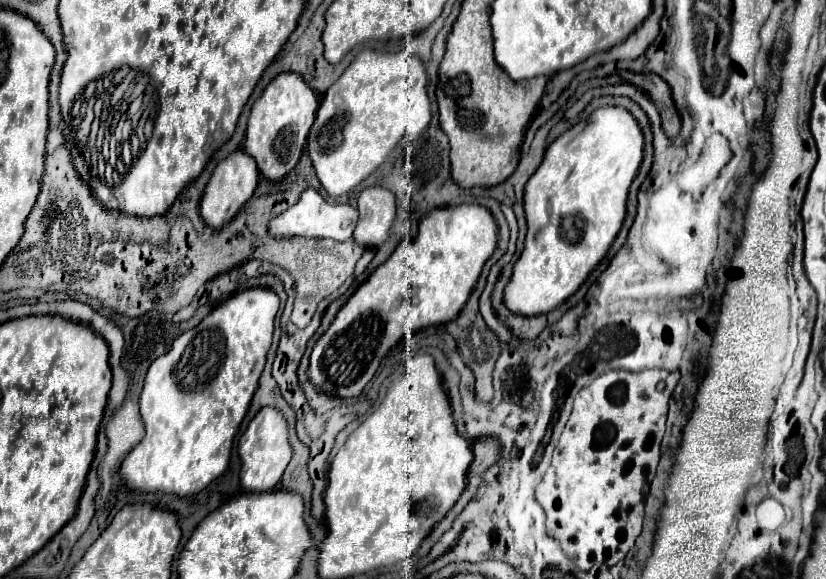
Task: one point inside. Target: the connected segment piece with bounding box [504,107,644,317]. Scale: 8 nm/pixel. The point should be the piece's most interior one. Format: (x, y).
(575, 203)

